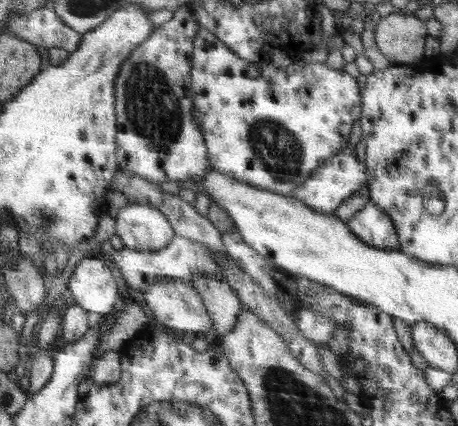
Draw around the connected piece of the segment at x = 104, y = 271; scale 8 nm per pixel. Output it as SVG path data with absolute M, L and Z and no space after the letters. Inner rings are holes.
M98 256L80 260L67 285L67 300L76 303L92 317L108 315L118 301L115 277Z

